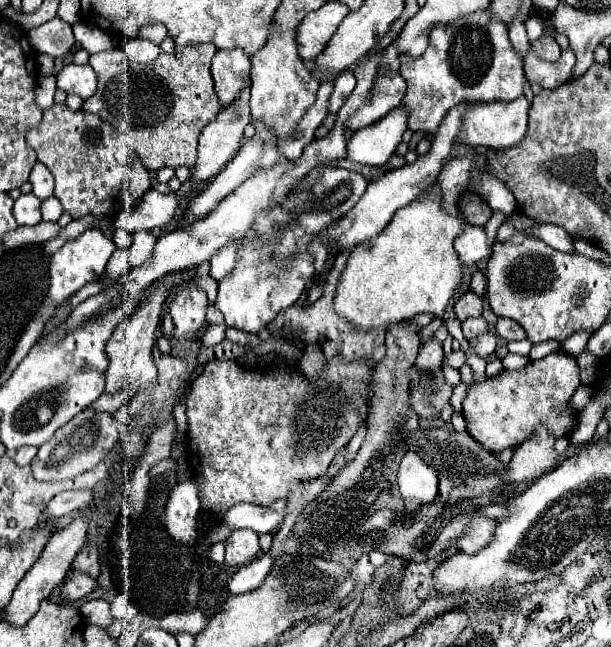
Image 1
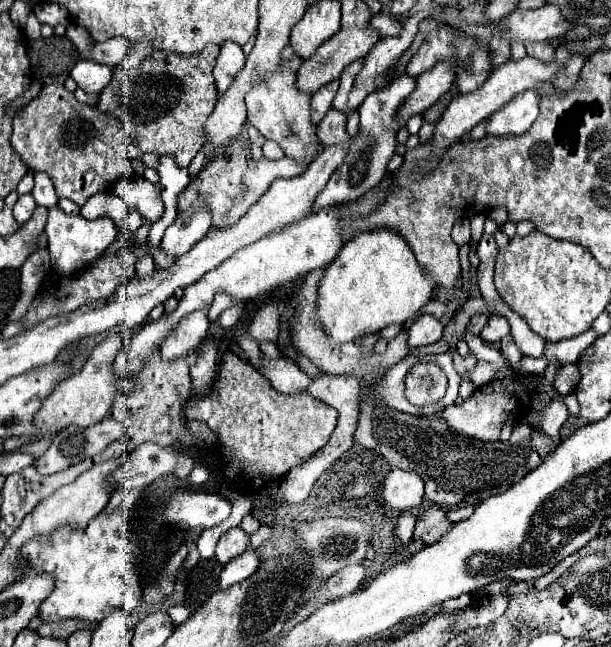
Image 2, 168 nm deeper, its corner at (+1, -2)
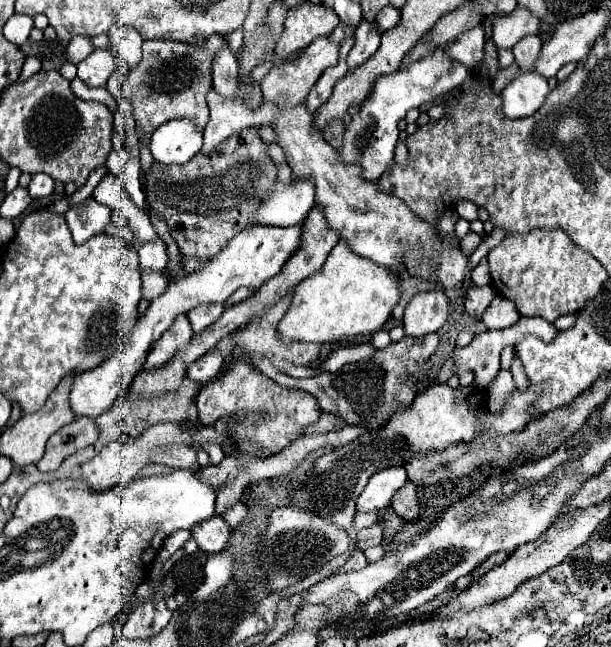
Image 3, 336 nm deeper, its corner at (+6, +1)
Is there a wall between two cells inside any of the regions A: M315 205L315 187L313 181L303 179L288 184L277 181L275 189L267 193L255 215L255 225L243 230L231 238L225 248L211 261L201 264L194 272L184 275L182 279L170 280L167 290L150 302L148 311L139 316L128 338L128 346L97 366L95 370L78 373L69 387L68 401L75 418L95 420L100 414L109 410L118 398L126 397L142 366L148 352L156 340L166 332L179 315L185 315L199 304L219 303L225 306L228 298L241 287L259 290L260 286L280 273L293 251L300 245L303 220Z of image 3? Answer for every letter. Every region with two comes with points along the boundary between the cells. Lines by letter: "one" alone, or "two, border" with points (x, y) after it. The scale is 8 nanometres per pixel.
A: two, border (301, 223), (287, 226), (255, 225)

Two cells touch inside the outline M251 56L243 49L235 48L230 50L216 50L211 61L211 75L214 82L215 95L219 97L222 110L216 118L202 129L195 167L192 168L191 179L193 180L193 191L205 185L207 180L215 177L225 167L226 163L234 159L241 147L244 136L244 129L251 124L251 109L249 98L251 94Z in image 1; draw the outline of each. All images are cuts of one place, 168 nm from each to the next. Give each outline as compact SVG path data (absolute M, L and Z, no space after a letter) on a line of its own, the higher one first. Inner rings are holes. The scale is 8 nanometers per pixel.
M235 48L230 50L216 50L216 54L211 61L211 75L214 82L215 95L219 97L222 108L230 106L237 98L240 90L251 81L251 56L243 49Z
M246 84L234 102L230 106L226 106L219 111L216 118L202 129L198 148L197 160L195 160L195 167L192 168L191 179L193 180L193 191L198 191L199 187L205 185L207 180L215 177L217 173L225 167L226 163L234 159L236 153L241 147L242 139L244 136L244 129L251 124L251 109L249 106L249 98L251 94L251 84Z

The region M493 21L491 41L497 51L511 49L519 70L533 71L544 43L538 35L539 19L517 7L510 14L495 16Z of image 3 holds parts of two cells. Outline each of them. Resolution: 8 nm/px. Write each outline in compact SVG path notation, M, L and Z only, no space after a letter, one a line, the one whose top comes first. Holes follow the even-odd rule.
M517 7L507 15L497 15L493 20L491 41L497 48L512 49L520 39L537 35L539 19L528 10Z
M537 34L525 36L514 45L511 52L514 53L519 70L523 70L523 73L533 71L543 43L544 39Z

